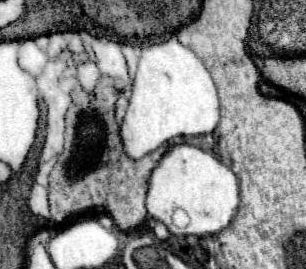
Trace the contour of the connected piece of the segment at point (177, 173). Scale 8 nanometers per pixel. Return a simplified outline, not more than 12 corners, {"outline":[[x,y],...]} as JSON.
{"outline":[[176,144],[154,168],[148,214],[210,236],[238,212],[236,174]]}

